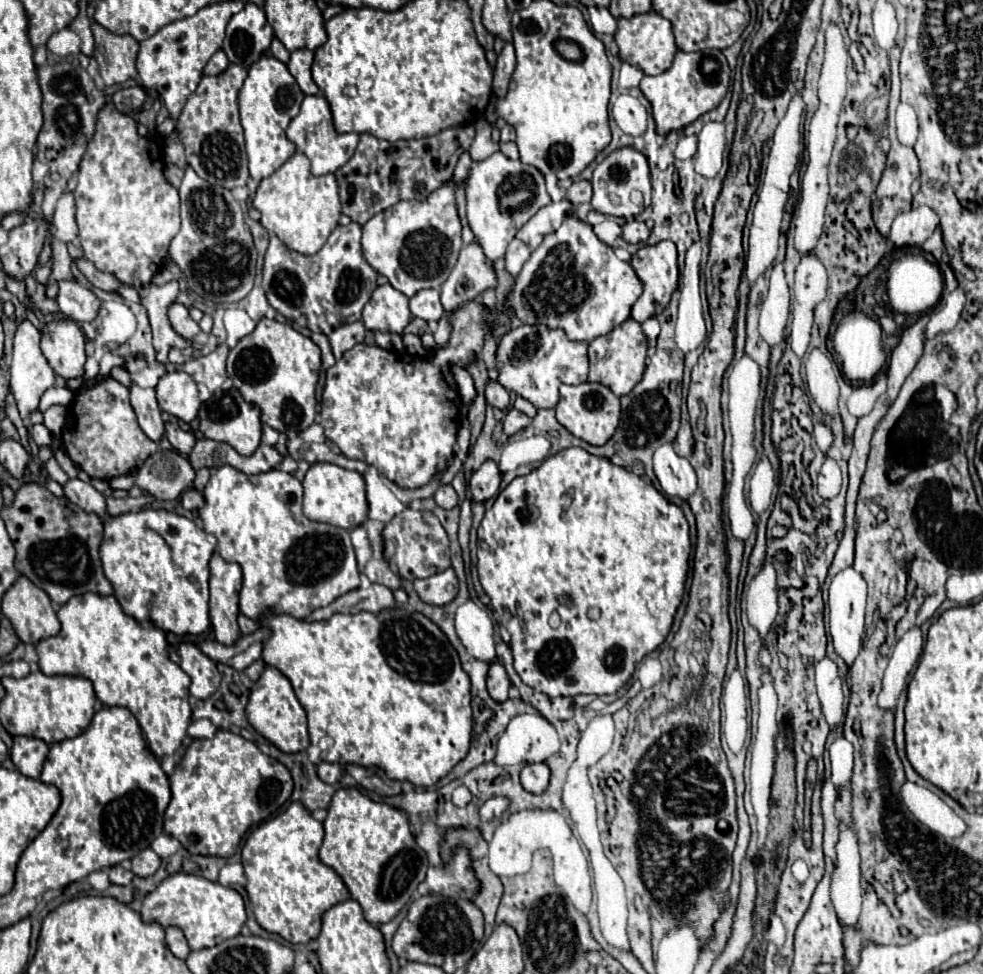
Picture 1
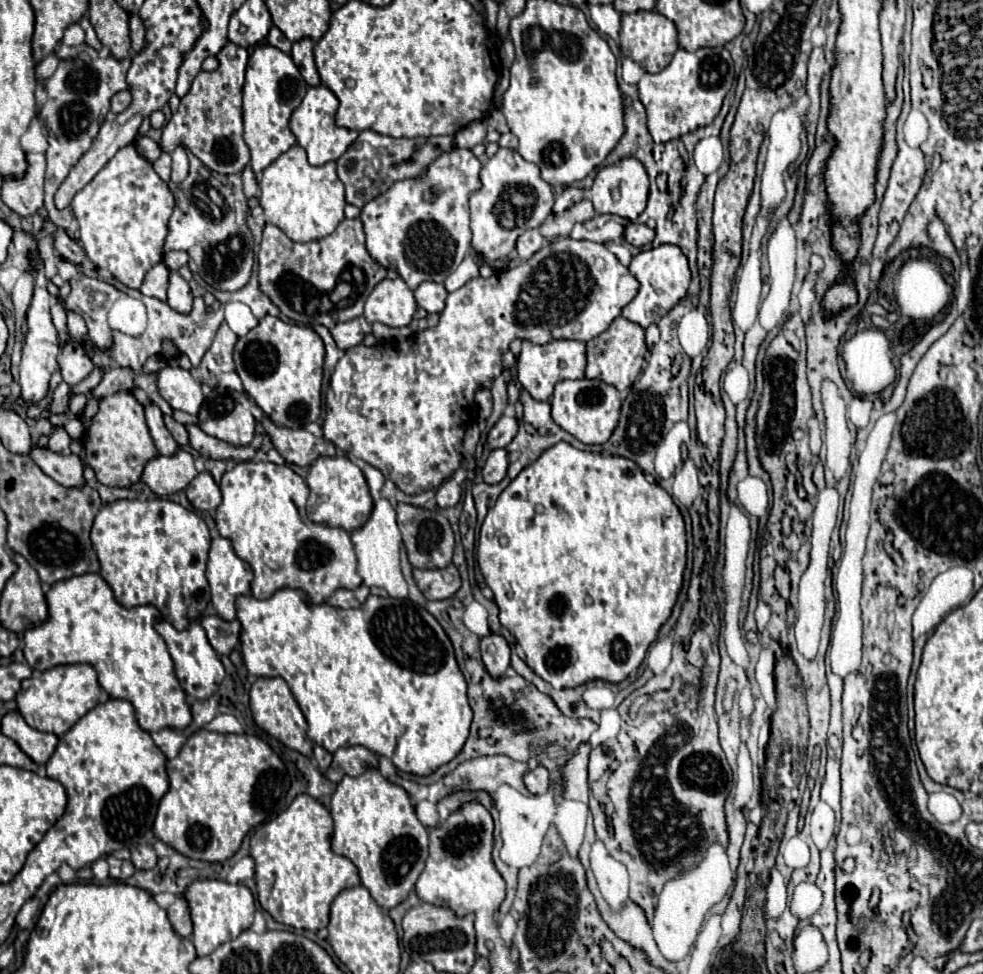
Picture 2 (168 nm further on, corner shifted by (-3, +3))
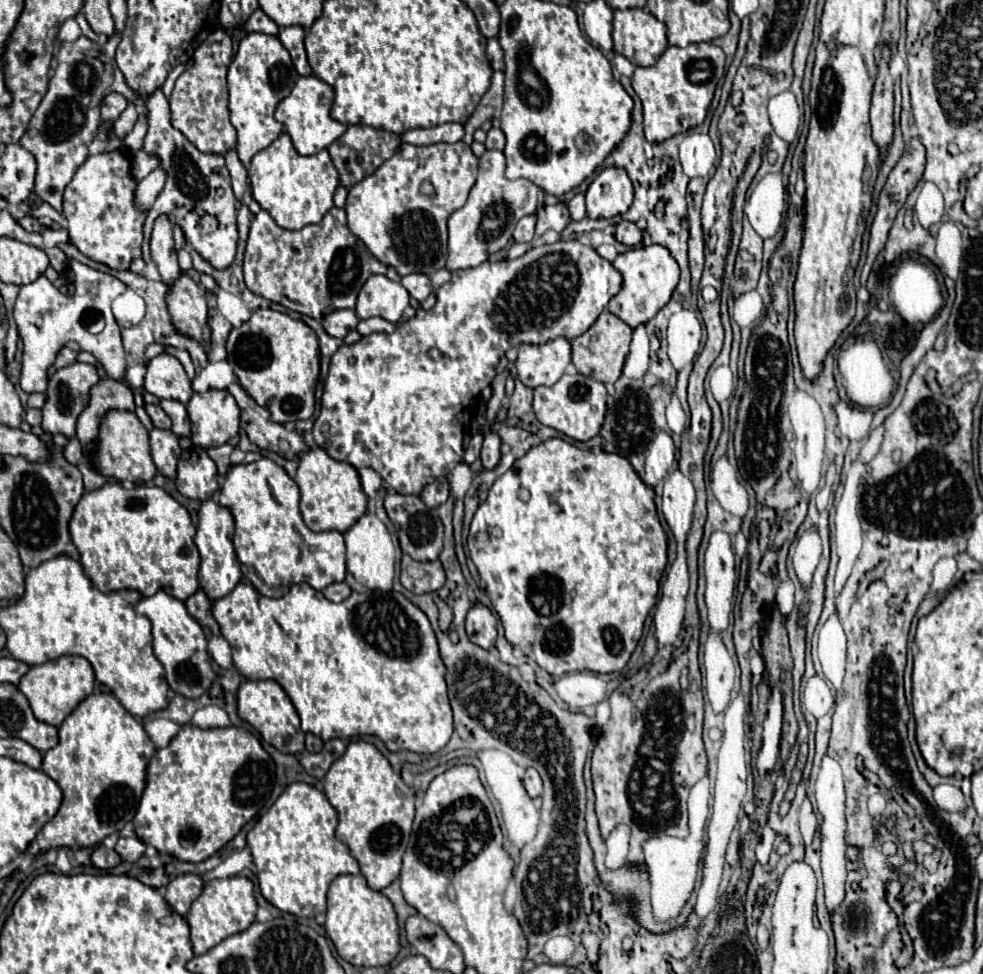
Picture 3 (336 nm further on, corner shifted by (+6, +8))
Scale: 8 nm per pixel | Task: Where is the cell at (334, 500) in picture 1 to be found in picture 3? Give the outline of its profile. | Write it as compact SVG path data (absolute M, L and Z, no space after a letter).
M312 447L310 451L300 455L298 473L294 477L296 485L300 487L300 511L304 517L304 523L312 531L348 531L360 515L364 515L368 507L368 499L362 491L358 471L344 461L332 459L324 449Z

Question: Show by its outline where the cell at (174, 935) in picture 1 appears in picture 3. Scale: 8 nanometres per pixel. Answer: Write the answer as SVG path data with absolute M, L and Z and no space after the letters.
M188 873L188 875L178 875L176 879L170 881L170 885L166 887L166 895L164 899L168 901L168 905L172 907L174 913L178 915L186 915L192 901L200 895L200 891L204 889L204 883L206 879L202 875L194 875L194 873Z

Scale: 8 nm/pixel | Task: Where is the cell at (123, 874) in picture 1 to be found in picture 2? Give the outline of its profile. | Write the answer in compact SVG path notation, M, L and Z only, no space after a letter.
M109 856L107 862L109 862L109 874L111 874L113 880L121 880L123 882L129 876L133 876L133 872L135 872L135 868L133 868L133 864L129 860L119 860L115 856Z

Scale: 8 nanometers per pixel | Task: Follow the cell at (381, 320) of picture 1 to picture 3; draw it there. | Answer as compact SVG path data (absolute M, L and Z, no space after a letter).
M370 275L358 293L356 317L382 317L390 323L398 323L408 307L408 299L410 295L402 283L390 281L386 275Z

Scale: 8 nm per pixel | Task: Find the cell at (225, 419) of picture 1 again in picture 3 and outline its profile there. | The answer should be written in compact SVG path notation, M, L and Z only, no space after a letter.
M206 391L206 393L194 393L190 401L186 403L188 417L192 423L192 443L200 445L204 449L218 447L228 443L230 437L238 435L238 419L240 409L234 401L234 397L228 391Z

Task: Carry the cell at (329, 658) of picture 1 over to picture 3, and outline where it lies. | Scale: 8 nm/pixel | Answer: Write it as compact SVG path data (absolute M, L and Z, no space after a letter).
M238 583L226 597L212 601L212 615L220 625L220 631L224 635L224 639L232 645L232 659L234 659L234 667L252 681L260 681L260 679L274 679L282 685L282 689L288 693L288 697L292 699L298 715L300 715L300 723L302 723L302 731L304 733L314 733L316 737L320 737L322 741L334 739L334 737L356 737L356 735L376 735L380 737L386 747L390 751L416 751L416 753L436 753L440 751L450 735L452 735L452 711L450 711L450 701L448 701L448 693L446 693L446 667L440 659L438 653L438 643L436 643L436 635L430 627L428 617L414 605L410 603L402 593L396 591L366 591L366 593L356 593L352 591L352 595L340 603L332 603L330 599L326 599L320 591L312 589L308 583L298 583L294 585L284 597L280 599L272 599L262 595L256 587L252 587L250 583Z

